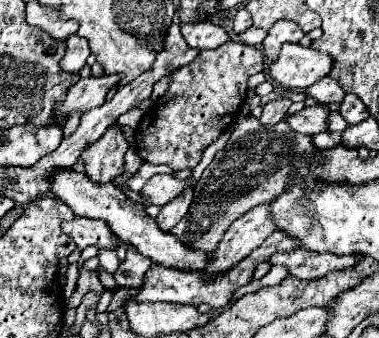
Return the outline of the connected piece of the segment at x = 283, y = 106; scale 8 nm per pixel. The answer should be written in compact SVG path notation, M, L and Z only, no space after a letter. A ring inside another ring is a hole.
M279 97L279 99L273 99L269 101L265 107L263 107L263 113L259 117L259 121L263 121L265 125L275 125L279 123L285 115L287 115L287 109L291 107L291 99L287 97Z

